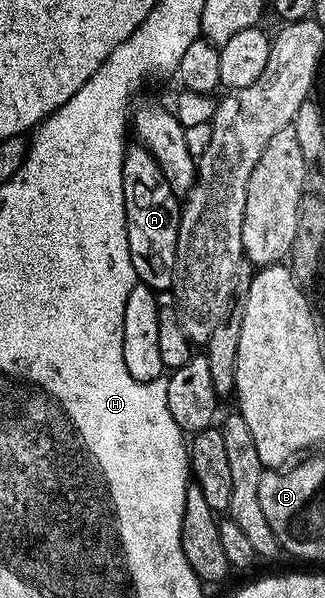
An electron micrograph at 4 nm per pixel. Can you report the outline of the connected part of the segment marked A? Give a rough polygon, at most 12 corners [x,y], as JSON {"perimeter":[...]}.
{"perimeter":[[125,149],[130,260],[151,290],[176,281],[181,199],[152,153]]}

